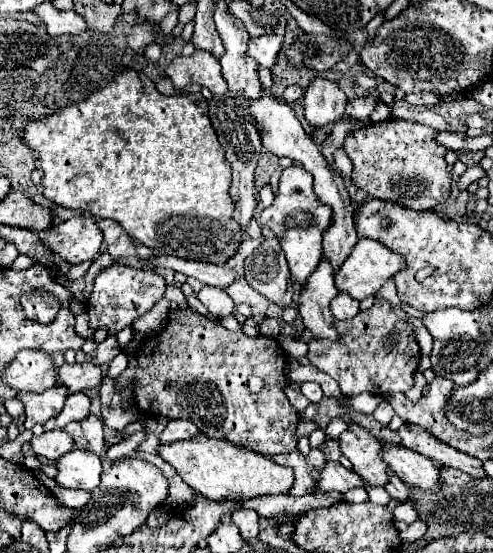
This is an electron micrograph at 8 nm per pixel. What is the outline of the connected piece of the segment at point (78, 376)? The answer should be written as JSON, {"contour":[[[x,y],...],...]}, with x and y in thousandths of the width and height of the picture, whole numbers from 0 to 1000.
{"contour":[[[193,655],[128,658],[120,665],[120,694],[140,702],[140,709],[197,702],[205,694],[205,687],[209,687],[209,665]]]}

